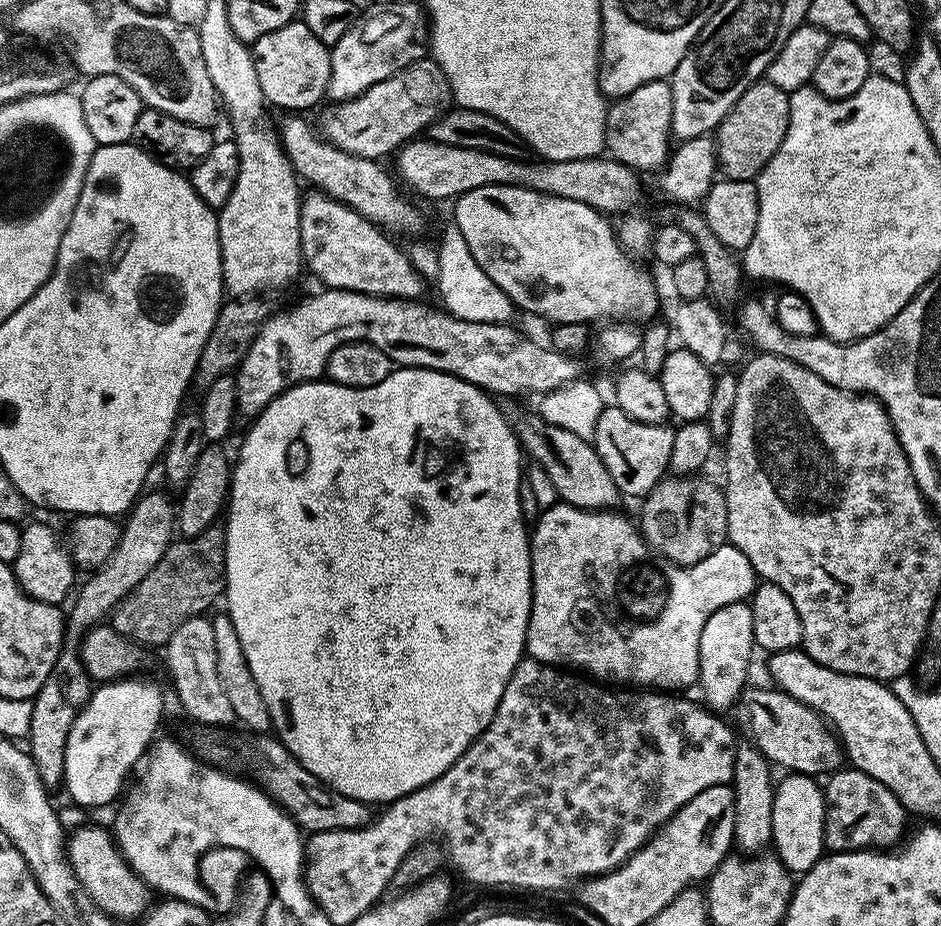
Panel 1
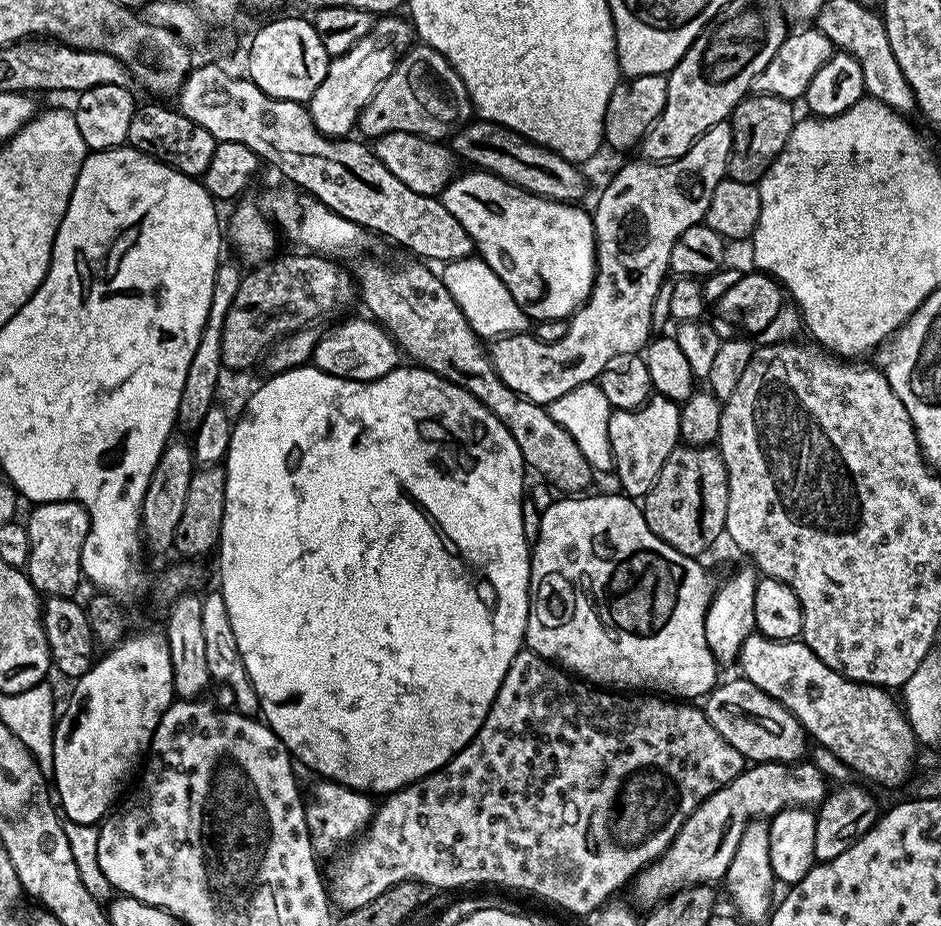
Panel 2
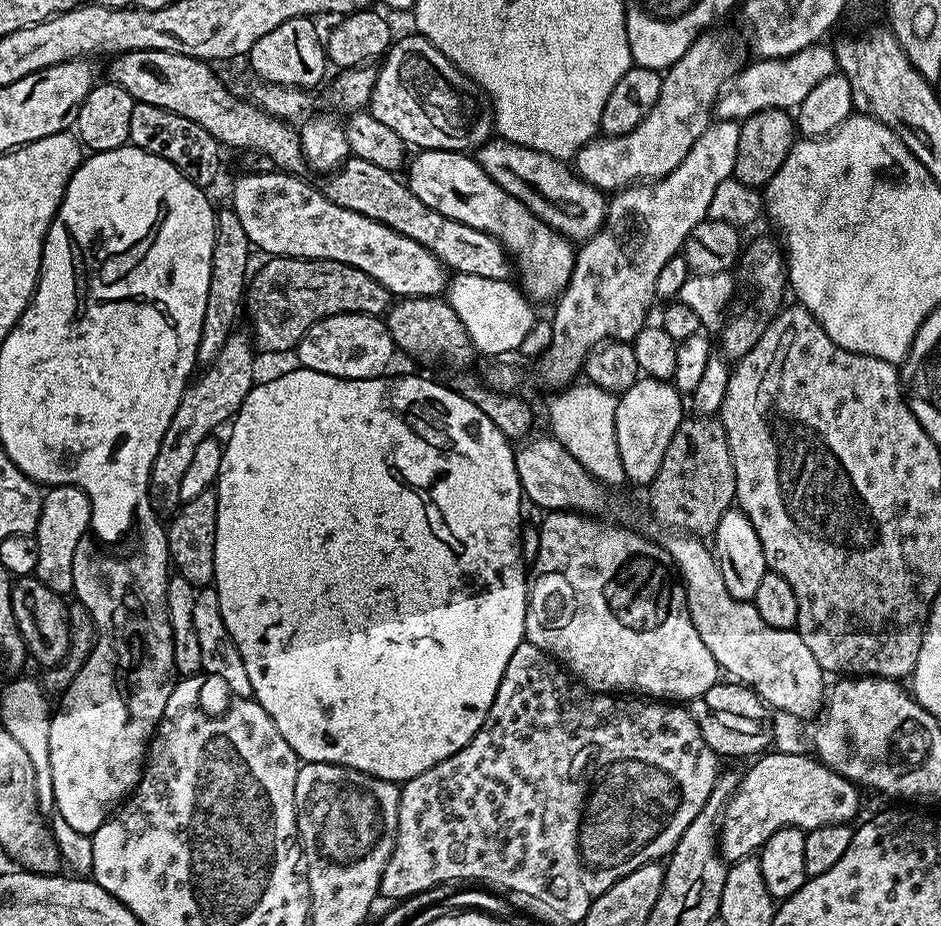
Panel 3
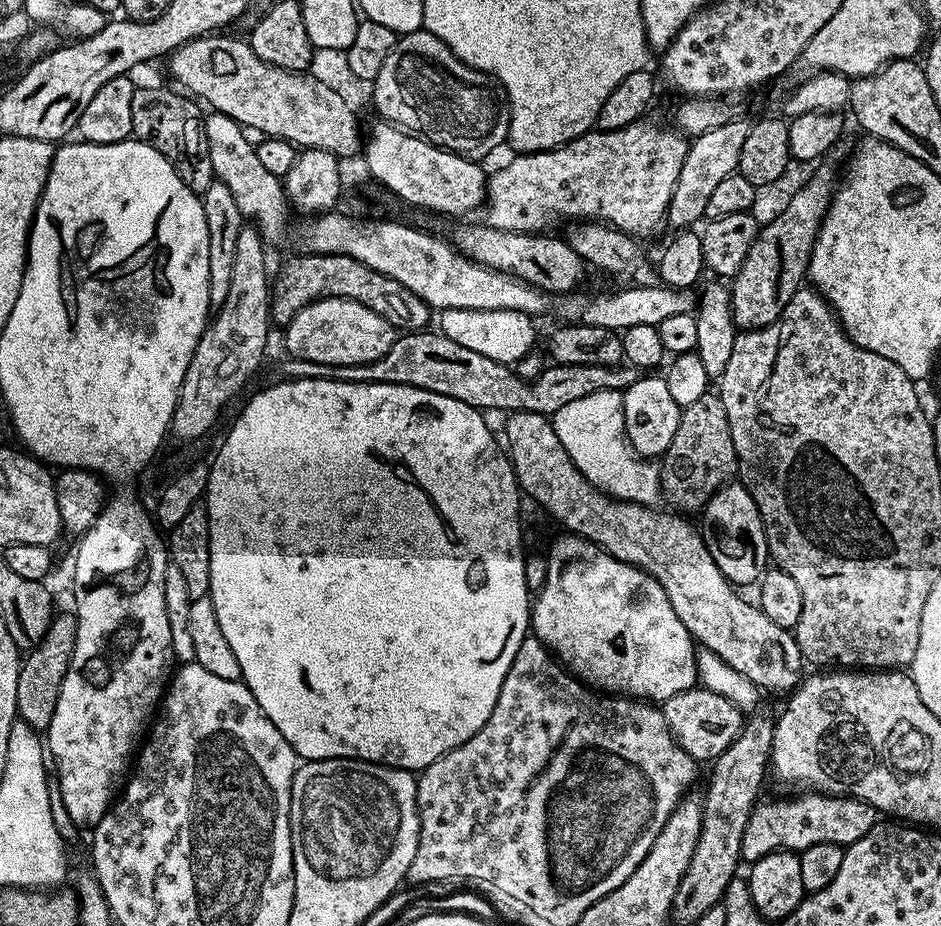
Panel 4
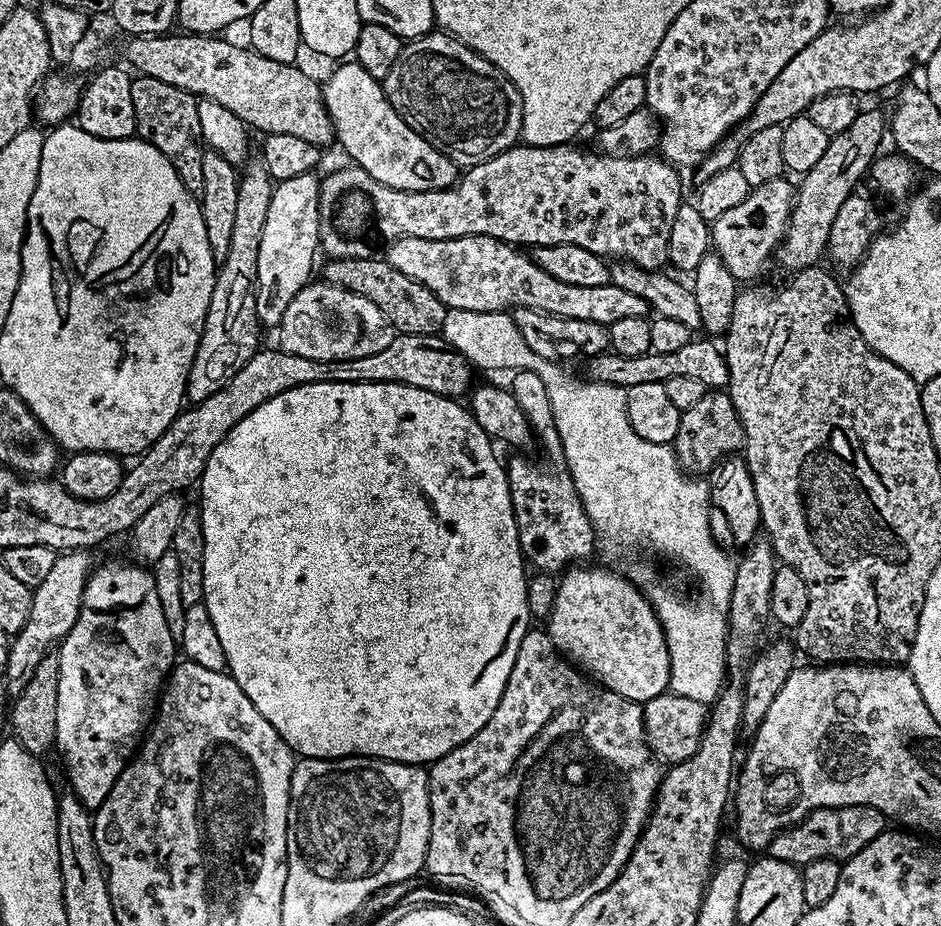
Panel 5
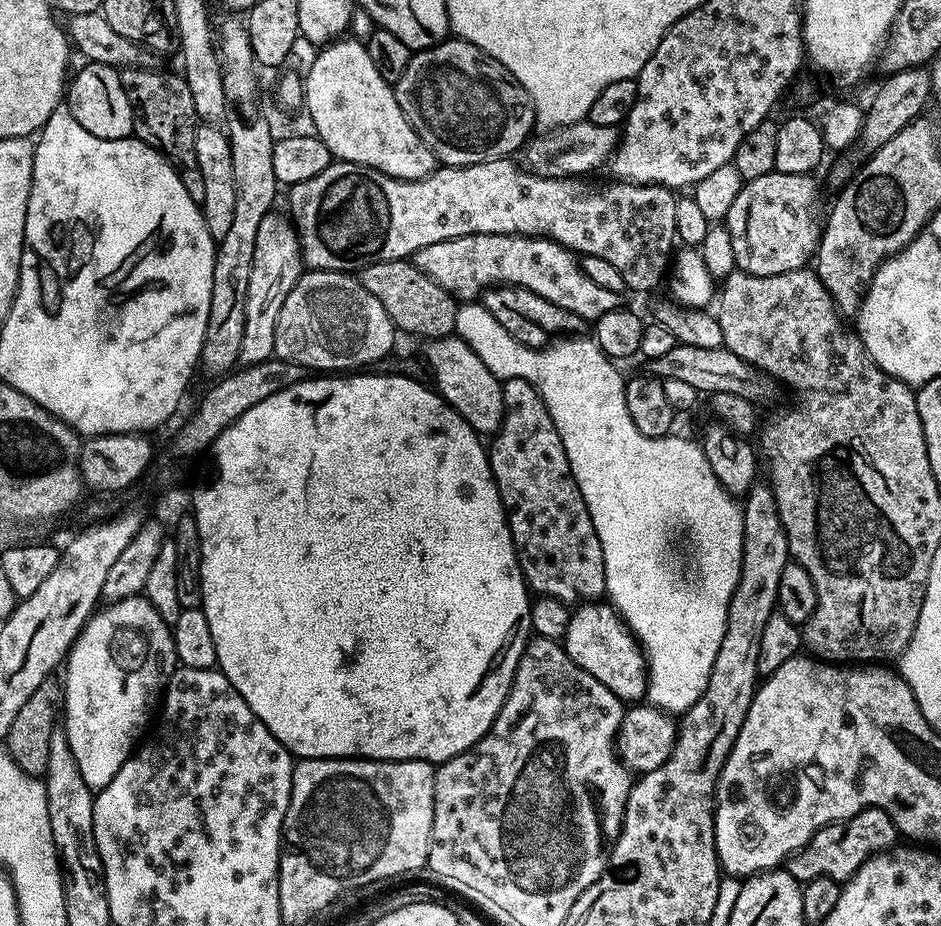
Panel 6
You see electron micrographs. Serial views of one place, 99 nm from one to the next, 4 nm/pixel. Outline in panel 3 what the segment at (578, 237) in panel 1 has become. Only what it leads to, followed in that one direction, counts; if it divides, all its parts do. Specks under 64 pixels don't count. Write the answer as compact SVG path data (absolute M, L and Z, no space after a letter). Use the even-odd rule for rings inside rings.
M420 150L411 157L407 172L408 189L426 206L446 218L466 222L466 226L490 234L506 249L518 276L520 272L518 284L529 301L552 302L563 292L576 265L577 249L573 241L538 219L518 198L506 194L468 152Z

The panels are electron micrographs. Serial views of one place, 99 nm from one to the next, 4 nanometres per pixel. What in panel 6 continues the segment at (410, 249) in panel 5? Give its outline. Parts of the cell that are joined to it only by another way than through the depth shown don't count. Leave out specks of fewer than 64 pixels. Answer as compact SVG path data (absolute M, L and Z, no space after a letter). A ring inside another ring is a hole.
M470 234L462 238L450 238L418 250L414 263L418 270L434 278L442 290L460 302L475 301L493 286L513 284L534 290L534 294L542 294L546 302L554 302L554 306L562 306L562 310L570 310L570 314L578 314L589 322L602 318L602 314L610 314L610 310L622 304L621 293L602 290L602 286L590 282L577 253L546 236Z

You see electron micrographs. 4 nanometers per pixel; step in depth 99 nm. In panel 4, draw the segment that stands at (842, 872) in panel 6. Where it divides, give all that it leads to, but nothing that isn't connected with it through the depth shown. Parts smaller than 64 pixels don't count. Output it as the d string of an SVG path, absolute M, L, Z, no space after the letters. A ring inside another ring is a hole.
M815 790L803 794L805 796L792 796L789 800L765 799L757 803L748 819L740 847L741 857L745 861L755 862L766 854L781 850L799 854L818 842L847 846L858 842L862 834L878 823L876 809L865 800L853 796L829 796Z

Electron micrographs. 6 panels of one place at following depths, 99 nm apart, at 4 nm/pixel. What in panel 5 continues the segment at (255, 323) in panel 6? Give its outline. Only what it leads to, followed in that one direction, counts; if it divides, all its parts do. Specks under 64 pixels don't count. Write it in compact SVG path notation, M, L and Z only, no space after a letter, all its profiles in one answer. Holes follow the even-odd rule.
M316 172L286 178L273 187L266 222L262 226L262 242L258 246L256 275L256 313L265 329L275 329L286 314L286 306L313 279L312 267L320 246L320 182Z

